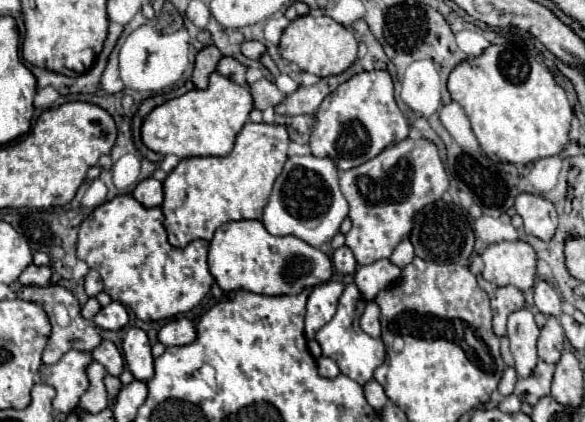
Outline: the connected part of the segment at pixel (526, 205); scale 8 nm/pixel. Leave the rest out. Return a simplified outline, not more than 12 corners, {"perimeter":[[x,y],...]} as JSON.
{"perimeter":[[522,192],[514,208],[526,234],[550,240],[558,218],[550,200]]}

